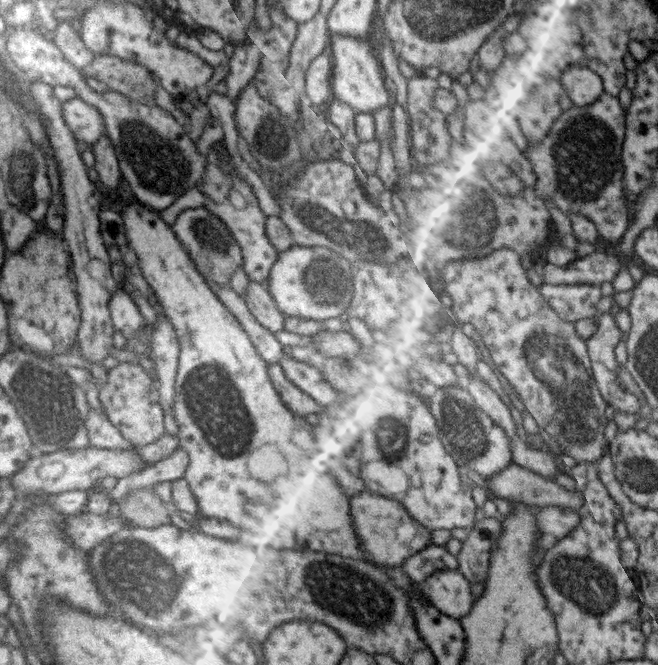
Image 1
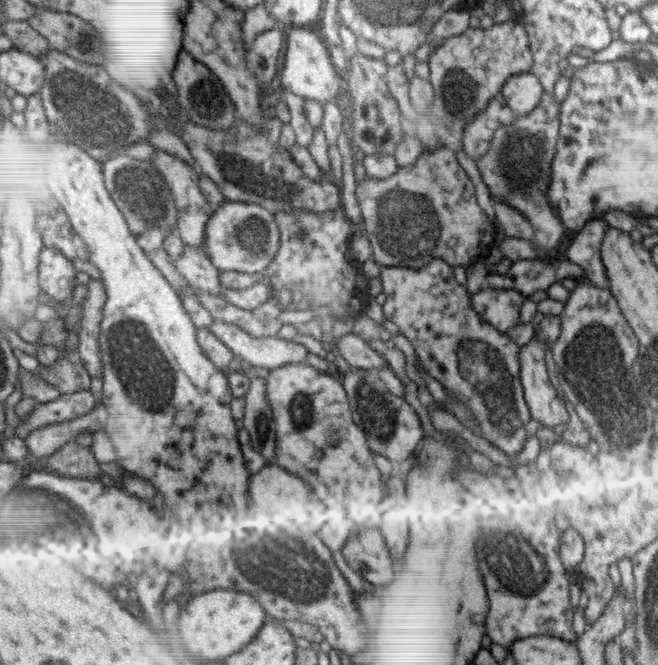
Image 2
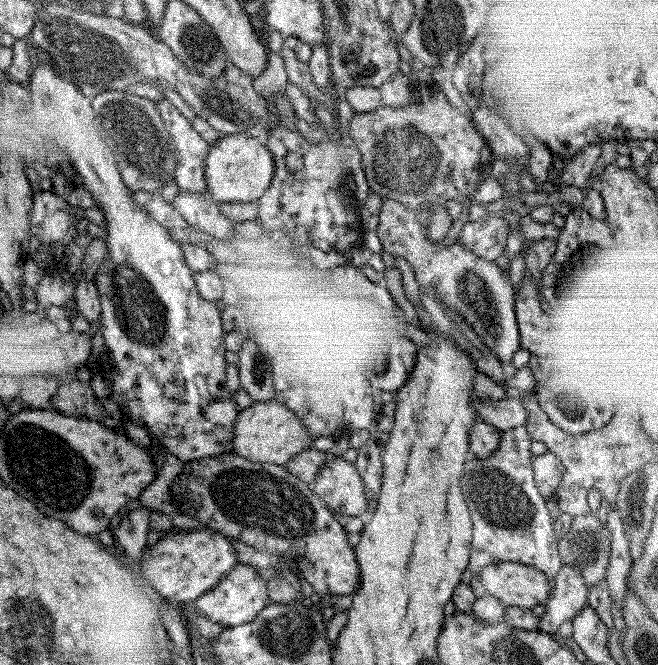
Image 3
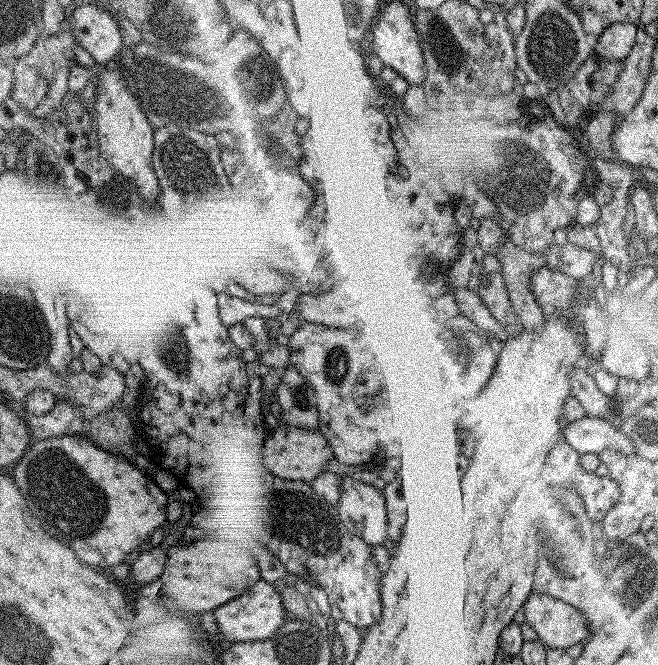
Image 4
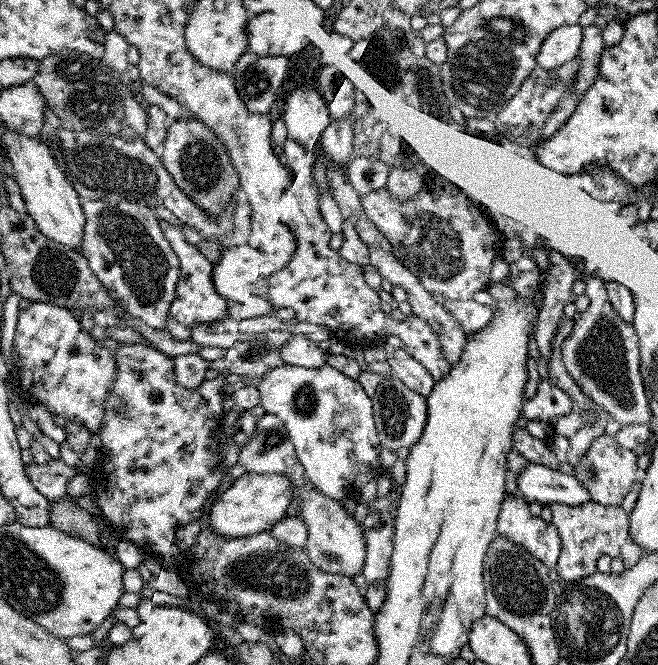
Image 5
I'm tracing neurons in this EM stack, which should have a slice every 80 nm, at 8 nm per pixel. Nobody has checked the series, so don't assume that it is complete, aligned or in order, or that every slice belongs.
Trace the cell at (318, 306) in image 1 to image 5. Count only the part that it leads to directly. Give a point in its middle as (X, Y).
(247, 278)

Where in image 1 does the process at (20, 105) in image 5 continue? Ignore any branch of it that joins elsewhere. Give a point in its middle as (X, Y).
(87, 123)

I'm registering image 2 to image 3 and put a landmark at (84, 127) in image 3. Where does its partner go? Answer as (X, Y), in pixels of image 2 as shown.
(95, 190)

